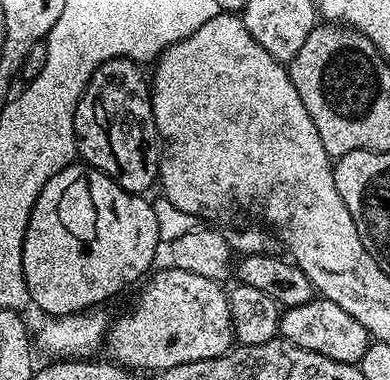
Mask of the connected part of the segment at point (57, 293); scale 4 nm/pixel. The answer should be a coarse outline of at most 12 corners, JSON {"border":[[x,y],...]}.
{"border":[[82,162],[23,243],[31,304],[103,306],[152,271],[155,206]]}

